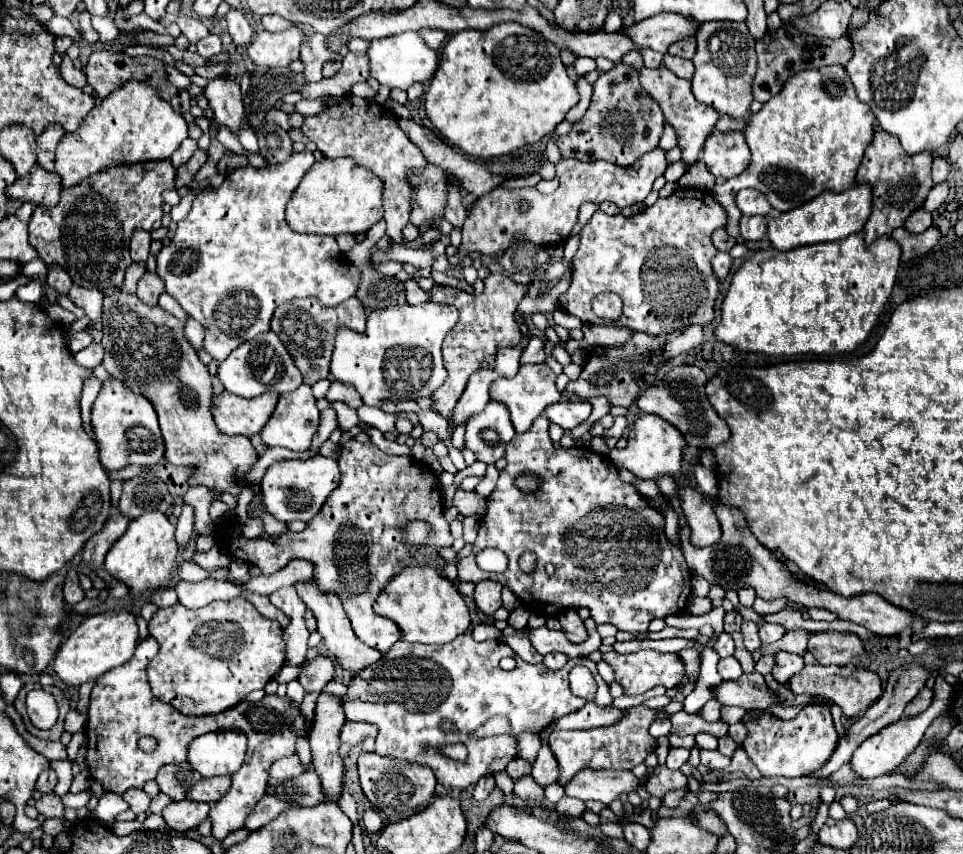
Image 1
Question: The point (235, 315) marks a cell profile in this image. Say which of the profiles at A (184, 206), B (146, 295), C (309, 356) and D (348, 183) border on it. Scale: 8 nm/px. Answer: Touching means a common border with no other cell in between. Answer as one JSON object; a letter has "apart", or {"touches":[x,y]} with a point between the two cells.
{"A":{"touches":[190,209]},"B":{"touches":[161,280]},"C":{"touches":[307,297]},"D":{"touches":[288,202]}}

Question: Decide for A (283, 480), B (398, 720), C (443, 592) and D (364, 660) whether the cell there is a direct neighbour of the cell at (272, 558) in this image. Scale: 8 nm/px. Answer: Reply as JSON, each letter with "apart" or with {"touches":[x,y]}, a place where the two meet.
{"A":{"touches":[330,492]},"B":{"touches":[391,645]},"C":{"touches":[386,586]},"D":{"touches":[347,616]}}

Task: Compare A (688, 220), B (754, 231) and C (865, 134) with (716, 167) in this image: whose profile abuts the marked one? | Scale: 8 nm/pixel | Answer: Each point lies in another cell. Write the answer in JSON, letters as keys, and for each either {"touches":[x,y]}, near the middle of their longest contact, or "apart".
{"A":"apart","B":"apart","C":{"touches":[749,159]}}

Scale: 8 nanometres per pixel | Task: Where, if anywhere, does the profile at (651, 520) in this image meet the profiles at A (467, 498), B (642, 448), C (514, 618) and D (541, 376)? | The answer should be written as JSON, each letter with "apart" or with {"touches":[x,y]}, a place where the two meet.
{"A":{"touches":[486,510]},"B":{"touches":[612,462]},"C":{"touches":[526,607]},"D":{"touches":[530,426]}}

